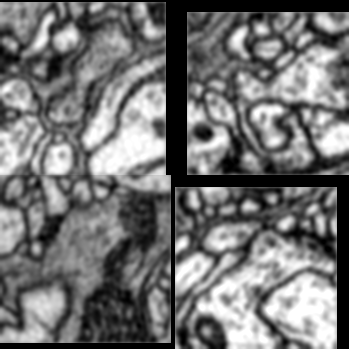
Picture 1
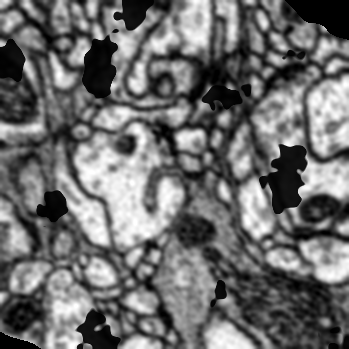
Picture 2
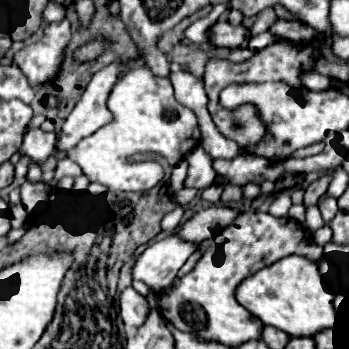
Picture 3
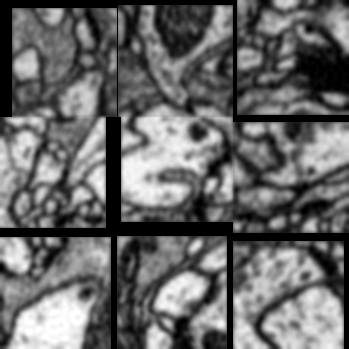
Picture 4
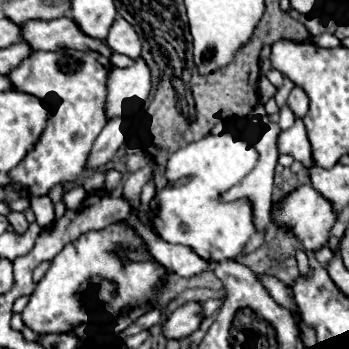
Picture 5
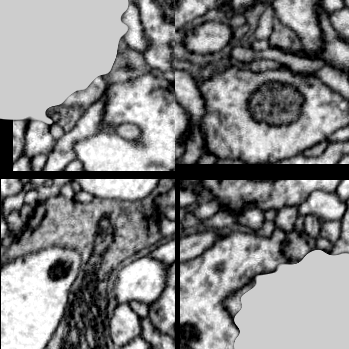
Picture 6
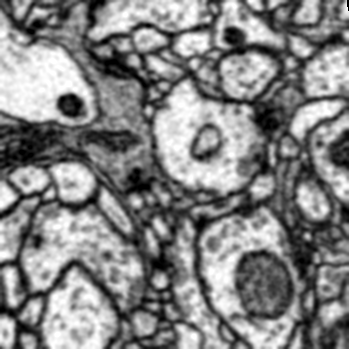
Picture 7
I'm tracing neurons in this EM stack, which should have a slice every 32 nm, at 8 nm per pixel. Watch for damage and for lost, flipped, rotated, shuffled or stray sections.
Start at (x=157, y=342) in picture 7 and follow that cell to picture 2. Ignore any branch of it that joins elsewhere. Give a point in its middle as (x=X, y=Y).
(x=256, y=36)

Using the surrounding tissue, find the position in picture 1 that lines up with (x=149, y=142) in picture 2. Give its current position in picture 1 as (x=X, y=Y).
(x=215, y=153)

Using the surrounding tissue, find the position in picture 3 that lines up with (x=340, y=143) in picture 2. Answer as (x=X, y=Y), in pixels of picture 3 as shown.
(x=263, y=308)

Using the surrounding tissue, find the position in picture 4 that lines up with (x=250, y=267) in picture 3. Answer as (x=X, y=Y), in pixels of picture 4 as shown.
(x=274, y=300)

